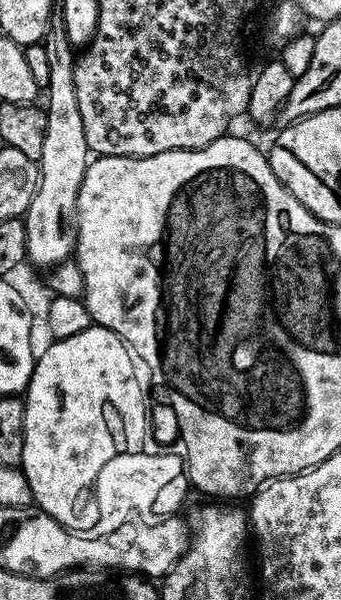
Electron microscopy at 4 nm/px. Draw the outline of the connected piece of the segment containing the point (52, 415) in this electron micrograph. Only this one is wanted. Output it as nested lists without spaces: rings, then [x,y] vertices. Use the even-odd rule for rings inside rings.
[[[101,326],[86,328],[67,340],[55,340],[48,352],[35,361],[29,386],[24,393],[26,437],[20,468],[31,484],[34,500],[42,500],[41,511],[53,513],[54,508],[64,508],[70,514],[68,526],[71,531],[94,528],[101,518],[99,505],[96,507],[82,503],[85,488],[91,489],[95,485],[101,466],[114,456],[142,454],[148,446],[152,428],[150,408],[146,404],[145,394],[138,389],[134,364],[135,357],[126,341]],[[134,416],[142,416],[142,432],[138,432],[138,440],[130,440],[130,432],[122,428],[122,420],[134,420]]]

